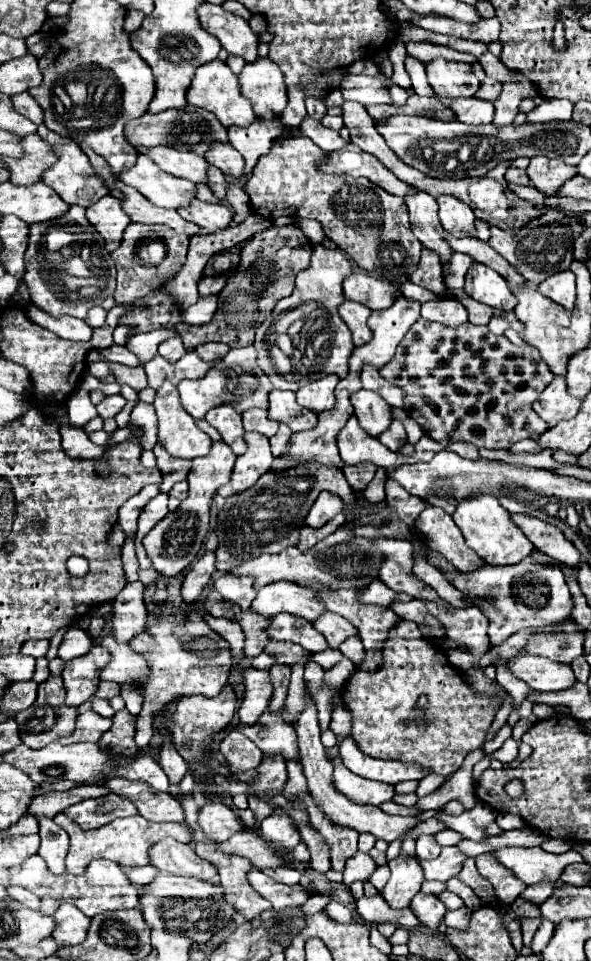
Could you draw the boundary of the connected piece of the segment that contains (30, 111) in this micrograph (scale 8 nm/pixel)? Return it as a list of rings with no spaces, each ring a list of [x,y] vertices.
[[[21,93],[21,95],[15,95],[15,97],[11,97],[13,99],[13,105],[15,105],[15,109],[21,113],[21,115],[27,115],[33,123],[37,123],[37,125],[41,125],[43,123],[43,111],[41,111],[41,107],[29,97],[29,93]]]

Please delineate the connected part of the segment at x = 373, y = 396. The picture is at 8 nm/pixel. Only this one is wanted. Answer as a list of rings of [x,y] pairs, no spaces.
[[[361,389],[359,393],[351,395],[351,405],[355,407],[355,417],[359,419],[359,425],[371,435],[379,437],[385,433],[391,425],[391,405],[377,395],[375,391]]]

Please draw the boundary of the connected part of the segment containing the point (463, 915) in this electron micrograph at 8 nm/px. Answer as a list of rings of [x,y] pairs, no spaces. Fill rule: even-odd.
[[[461,907],[461,909],[455,909],[455,911],[447,911],[445,913],[445,925],[447,927],[455,927],[455,929],[467,929],[471,913],[473,911],[467,909],[467,907]]]

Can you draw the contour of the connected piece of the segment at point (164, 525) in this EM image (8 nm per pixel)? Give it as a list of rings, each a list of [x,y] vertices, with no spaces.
[[[223,441],[213,443],[211,451],[205,457],[193,459],[193,467],[191,467],[191,473],[187,477],[187,481],[189,481],[187,499],[181,501],[177,511],[169,513],[163,521],[159,521],[143,539],[145,551],[147,551],[149,559],[153,561],[153,567],[161,575],[175,577],[197,557],[197,553],[199,553],[199,549],[203,545],[203,539],[205,539],[205,535],[209,531],[211,499],[213,499],[215,491],[229,481],[235,459],[237,459],[235,453],[231,453],[231,449],[227,445],[223,445]]]

